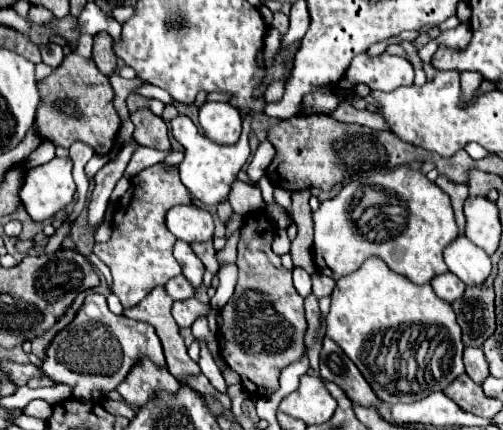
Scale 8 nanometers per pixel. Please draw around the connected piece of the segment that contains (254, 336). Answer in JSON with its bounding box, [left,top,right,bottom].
[219,214,307,398]

